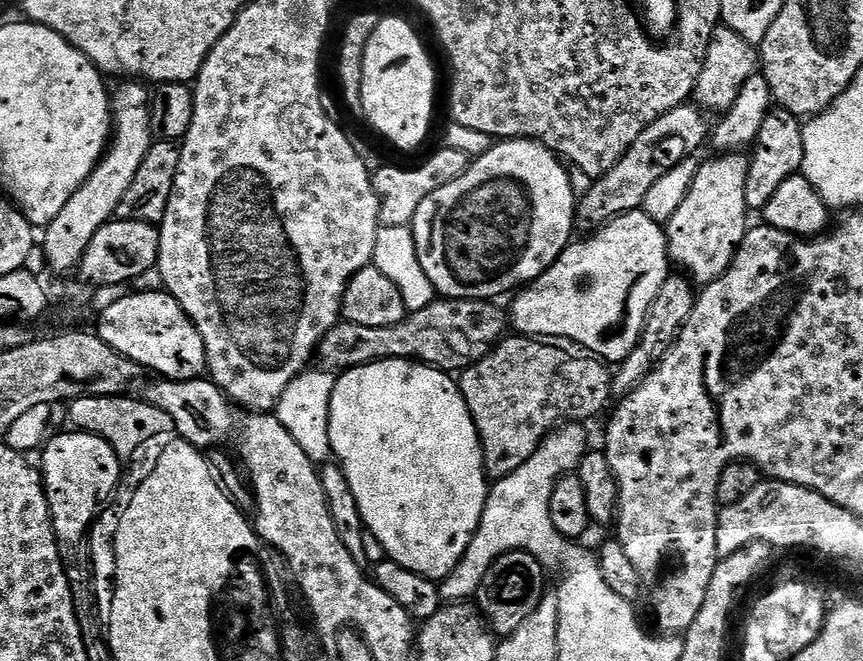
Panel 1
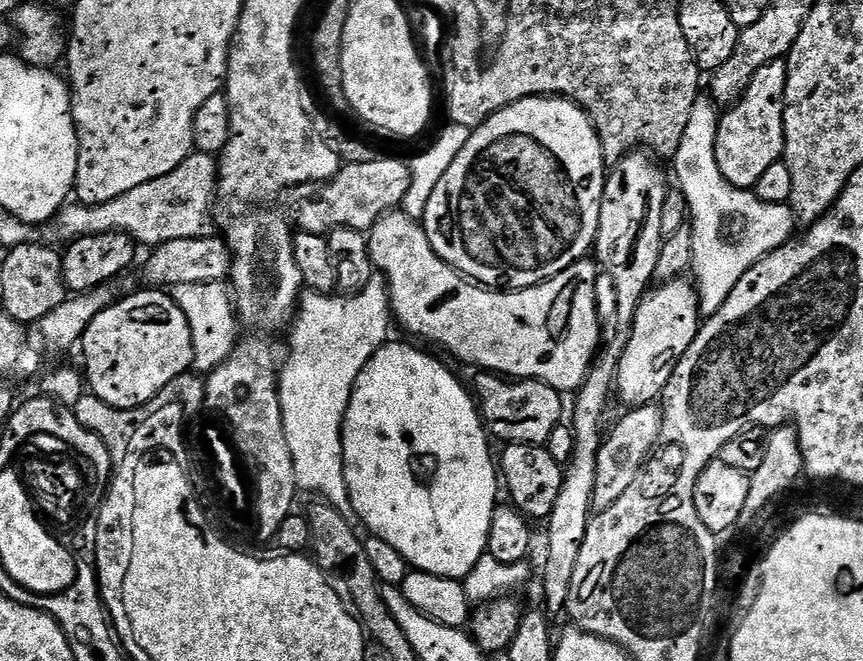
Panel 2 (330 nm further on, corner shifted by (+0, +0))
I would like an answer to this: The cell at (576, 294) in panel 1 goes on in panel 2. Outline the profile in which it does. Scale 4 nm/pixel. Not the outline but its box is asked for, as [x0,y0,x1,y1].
[367,210,600,394]

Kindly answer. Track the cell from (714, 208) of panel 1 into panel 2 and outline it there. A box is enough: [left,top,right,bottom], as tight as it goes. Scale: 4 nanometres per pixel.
[615,279,702,409]

